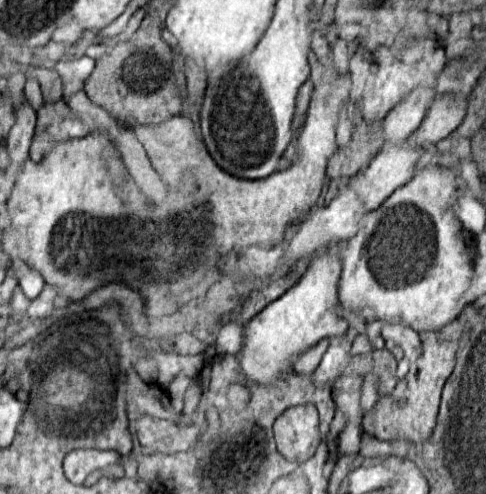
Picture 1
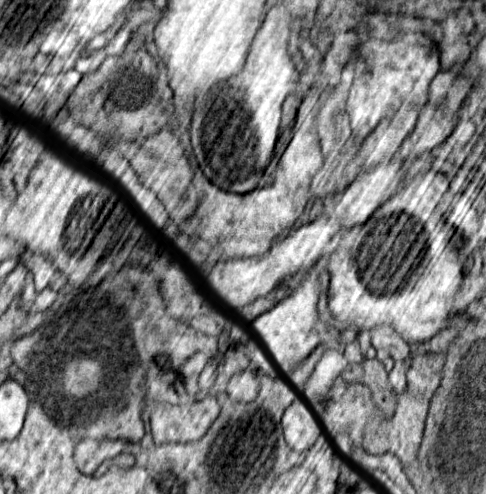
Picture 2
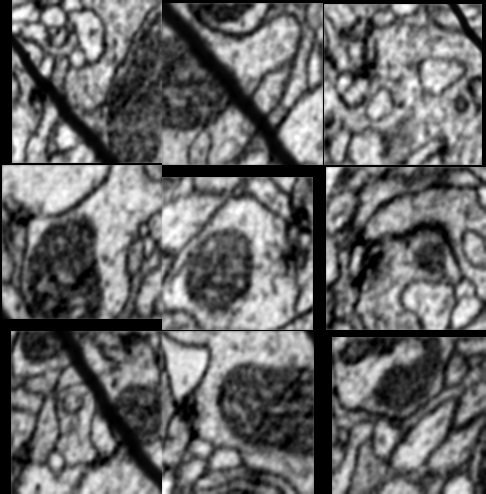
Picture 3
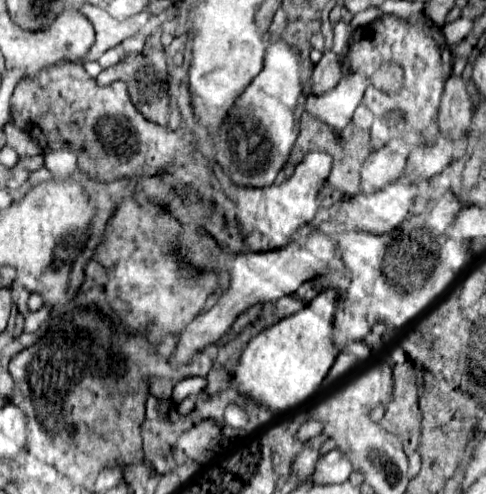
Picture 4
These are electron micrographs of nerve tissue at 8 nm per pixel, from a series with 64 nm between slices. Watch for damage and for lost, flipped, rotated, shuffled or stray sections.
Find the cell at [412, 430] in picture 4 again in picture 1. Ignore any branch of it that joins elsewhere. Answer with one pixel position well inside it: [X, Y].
[422, 389]

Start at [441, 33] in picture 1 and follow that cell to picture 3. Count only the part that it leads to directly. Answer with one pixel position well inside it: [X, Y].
[457, 370]

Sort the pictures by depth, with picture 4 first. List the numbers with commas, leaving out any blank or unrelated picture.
4, 2, 1, 3

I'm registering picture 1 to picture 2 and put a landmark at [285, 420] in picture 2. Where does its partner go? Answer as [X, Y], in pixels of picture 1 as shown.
[277, 429]

